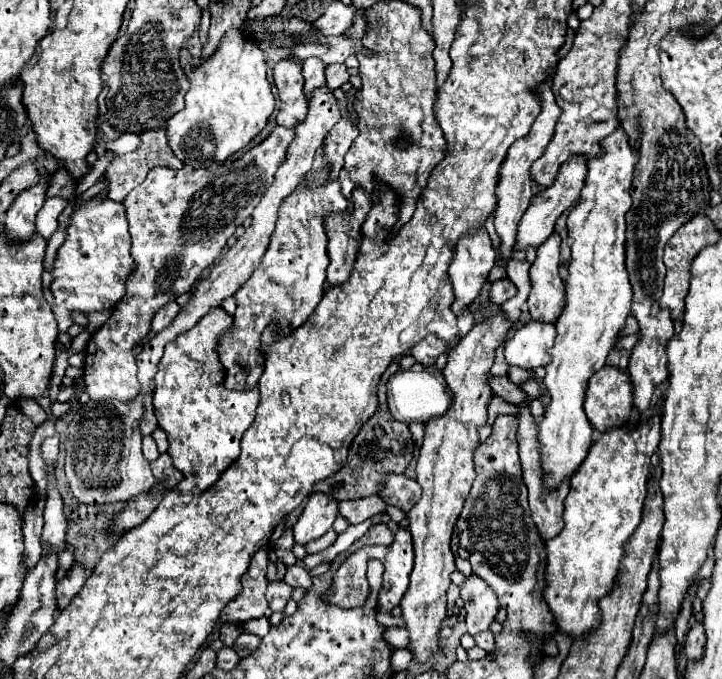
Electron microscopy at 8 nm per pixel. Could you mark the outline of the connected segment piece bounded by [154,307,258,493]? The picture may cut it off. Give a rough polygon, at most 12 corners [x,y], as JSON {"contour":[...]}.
{"contour":[[208,311],[166,345],[154,415],[204,493],[240,455],[258,389],[224,389]]}

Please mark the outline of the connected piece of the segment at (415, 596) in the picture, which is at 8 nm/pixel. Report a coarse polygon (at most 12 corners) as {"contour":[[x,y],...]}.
{"contour":[[510,321],[476,323],[448,353],[454,395],[426,423],[410,509],[408,651],[440,649],[450,537],[474,473],[486,379]]}

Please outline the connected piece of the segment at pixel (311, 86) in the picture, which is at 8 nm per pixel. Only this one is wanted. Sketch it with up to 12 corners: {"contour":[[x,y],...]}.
{"contour":[[318,59],[304,61],[304,93],[324,87],[324,67]]}

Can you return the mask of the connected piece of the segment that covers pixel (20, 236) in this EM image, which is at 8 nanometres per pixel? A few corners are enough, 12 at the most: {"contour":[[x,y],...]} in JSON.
{"contour":[[46,179],[22,191],[6,213],[4,235],[24,243],[46,199]]}

